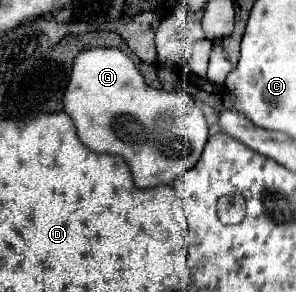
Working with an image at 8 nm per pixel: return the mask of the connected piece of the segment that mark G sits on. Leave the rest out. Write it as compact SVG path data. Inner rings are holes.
M96 48L78 54L72 66L70 84L64 94L64 112L68 112L78 128L80 140L94 152L110 152L120 154L128 162L132 170L132 178L138 188L154 188L160 184L172 184L180 178L188 168L192 168L208 142L208 122L202 110L194 104L192 96L178 90L156 90L150 88L134 62L118 48ZM158 118L168 122L166 130L156 130L154 124Z

